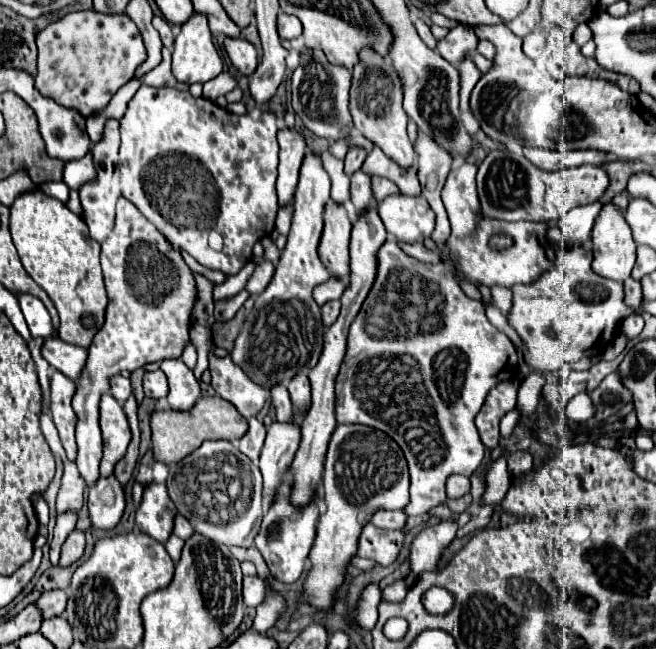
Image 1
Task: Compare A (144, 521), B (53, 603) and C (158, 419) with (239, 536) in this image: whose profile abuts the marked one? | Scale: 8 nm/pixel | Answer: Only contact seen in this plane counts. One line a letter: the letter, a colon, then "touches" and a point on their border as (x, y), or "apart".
A: touches (171, 499)
B: apart
C: touches (198, 447)

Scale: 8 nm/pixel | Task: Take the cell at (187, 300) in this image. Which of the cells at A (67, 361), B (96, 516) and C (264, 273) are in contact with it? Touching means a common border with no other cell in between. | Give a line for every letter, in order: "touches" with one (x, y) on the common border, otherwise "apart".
A: touches (83, 367)
B: touches (94, 484)
C: apart

